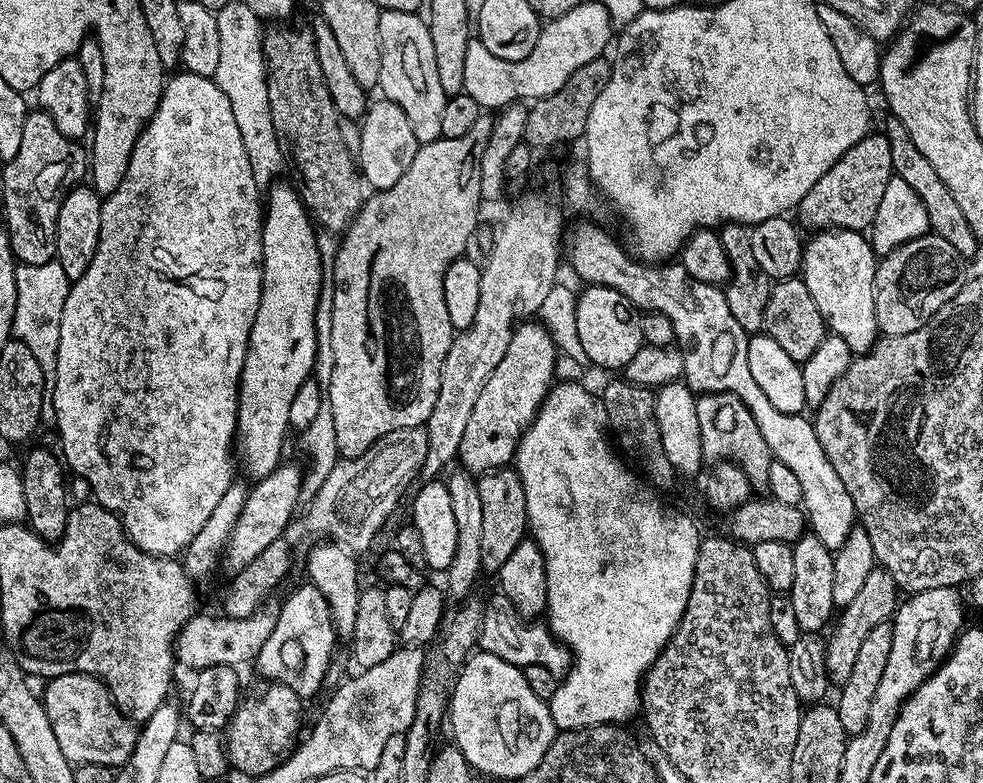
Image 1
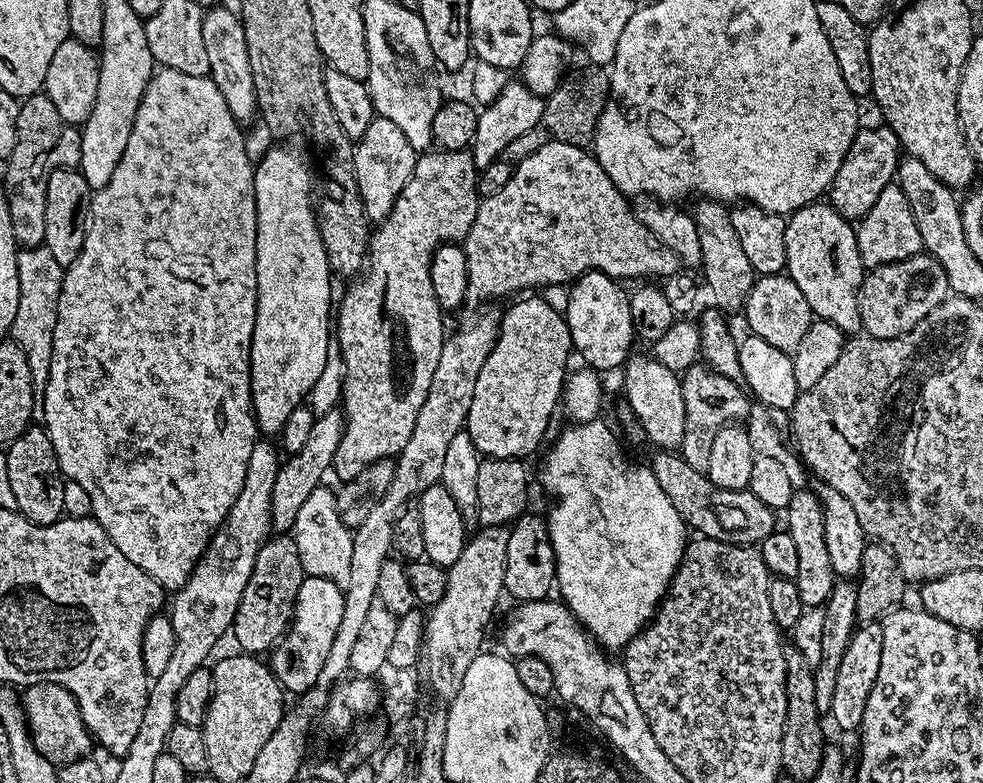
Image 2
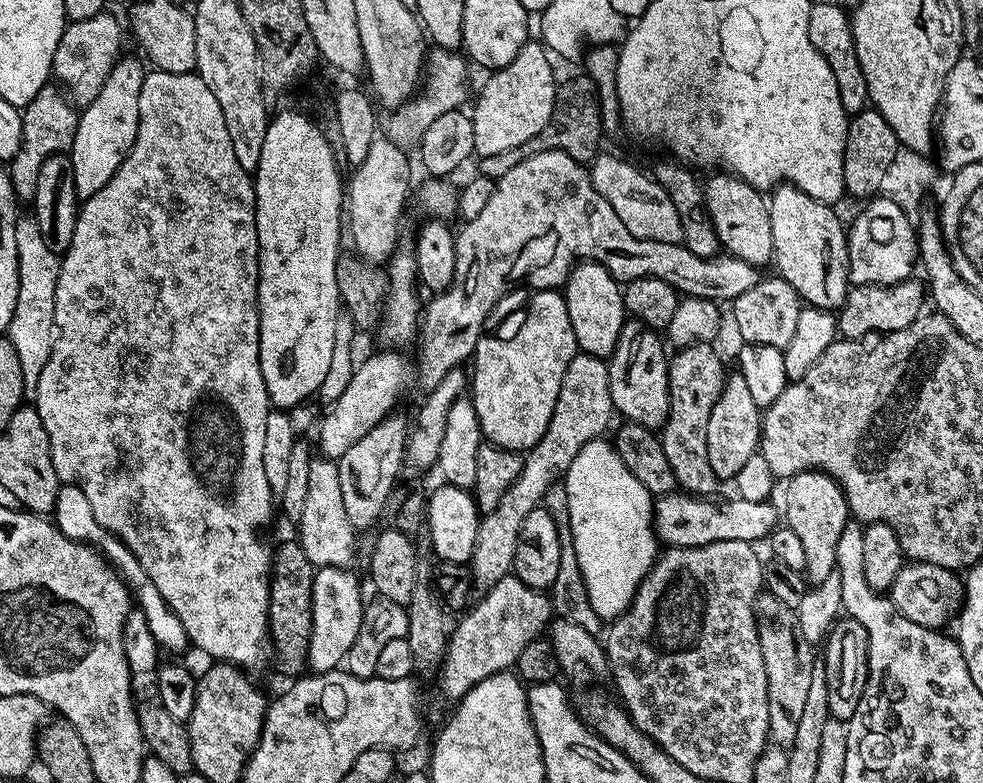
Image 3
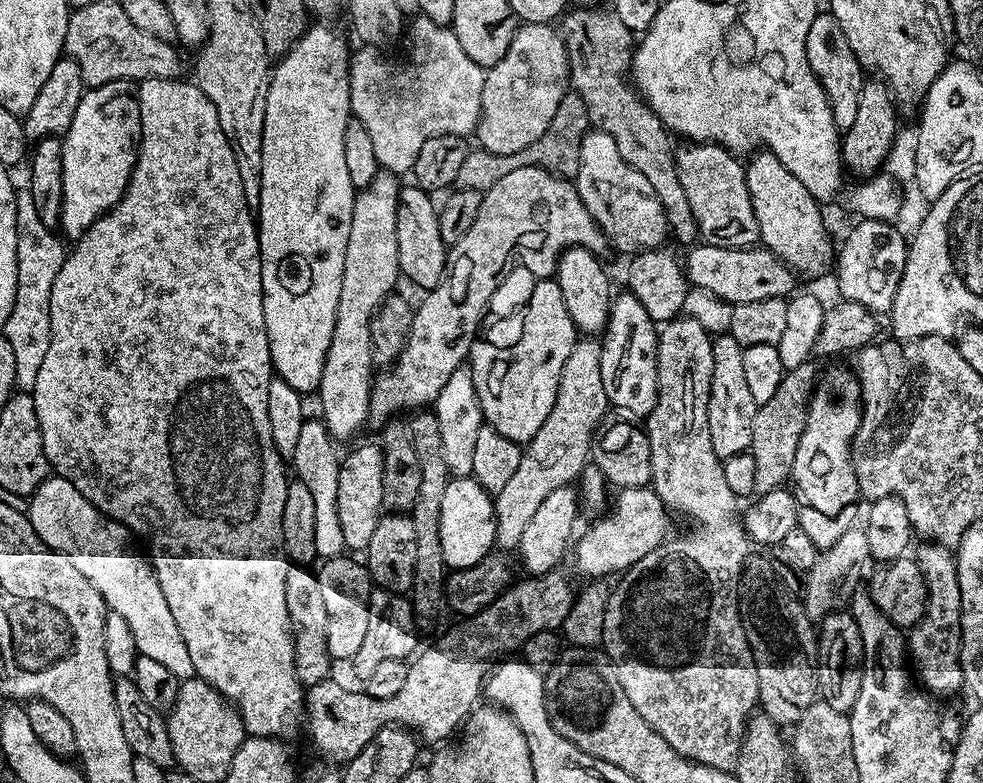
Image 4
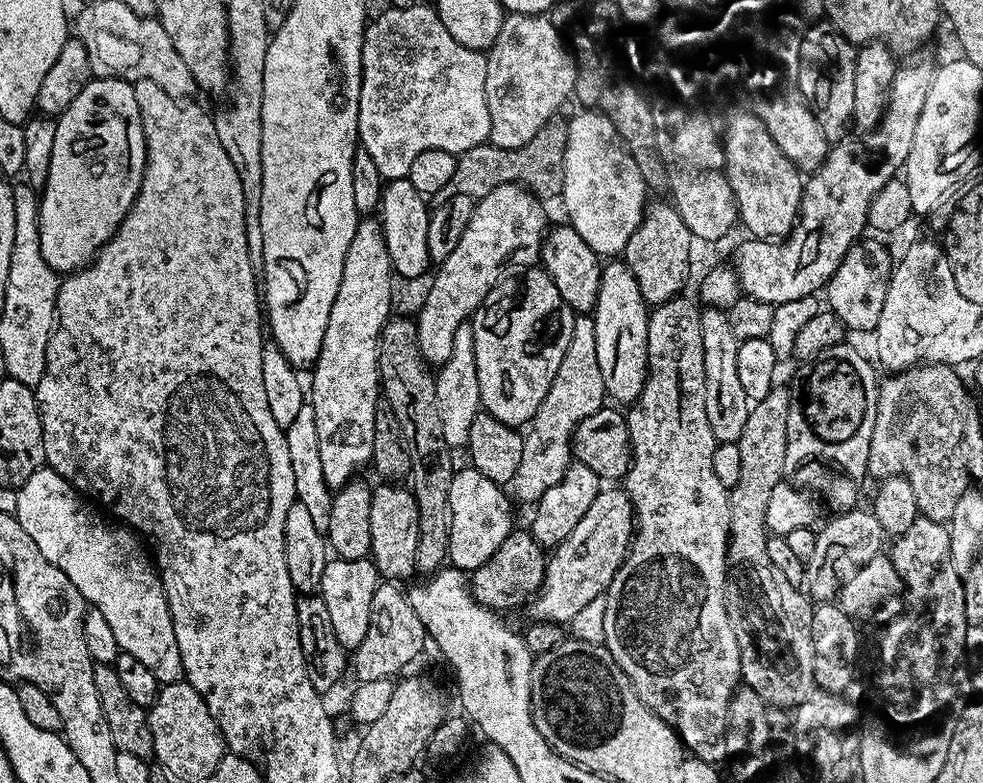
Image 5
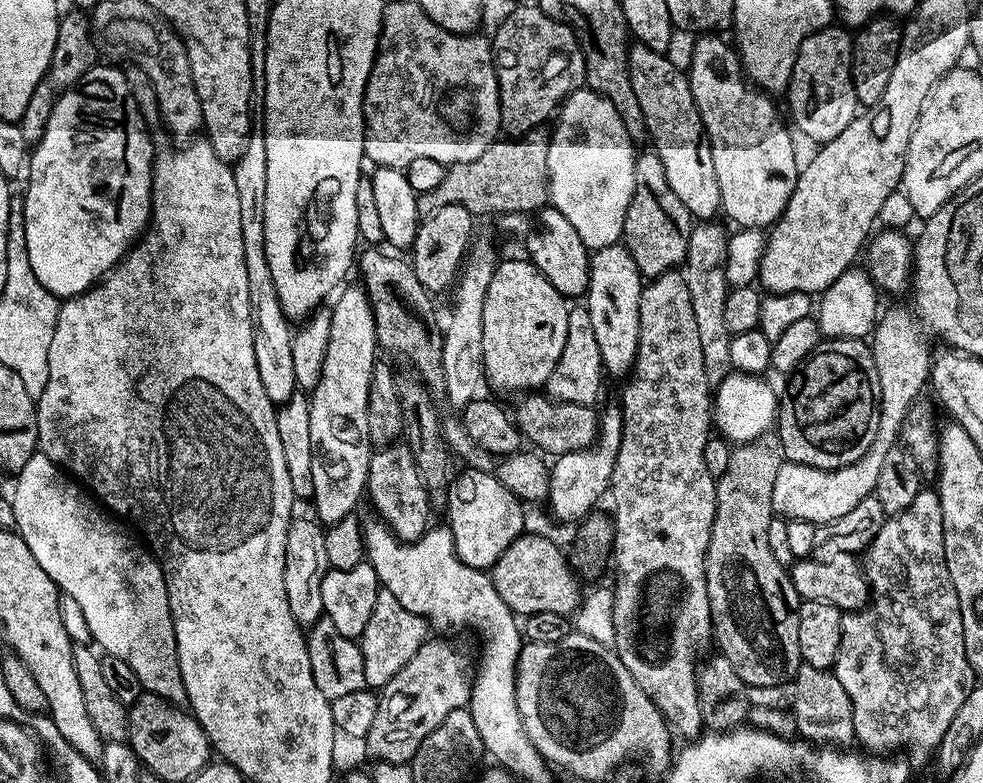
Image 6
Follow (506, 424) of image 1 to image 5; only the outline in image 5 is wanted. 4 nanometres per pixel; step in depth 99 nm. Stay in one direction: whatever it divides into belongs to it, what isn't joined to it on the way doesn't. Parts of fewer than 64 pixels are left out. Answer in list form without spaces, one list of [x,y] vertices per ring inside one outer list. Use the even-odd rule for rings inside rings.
[[[529,267],[523,274],[524,293],[520,301],[505,314],[501,320],[492,316],[471,317],[474,334],[474,362],[478,366],[478,390],[483,411],[488,412],[498,422],[506,422],[513,426],[527,425],[534,418],[538,406],[542,406],[542,398],[546,398],[546,390],[550,390],[550,382],[554,382],[554,374],[558,374],[558,366],[562,362],[562,354],[566,354],[566,346],[570,346],[570,334],[574,330],[577,313],[558,294],[558,286],[545,272],[543,267]]]

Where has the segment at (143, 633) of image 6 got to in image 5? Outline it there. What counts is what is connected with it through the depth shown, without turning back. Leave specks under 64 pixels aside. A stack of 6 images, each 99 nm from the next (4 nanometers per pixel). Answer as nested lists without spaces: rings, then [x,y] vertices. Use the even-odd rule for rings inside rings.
[[[47,466],[30,474],[30,478],[26,478],[26,482],[20,485],[16,492],[14,515],[22,530],[30,534],[34,546],[38,546],[42,558],[58,566],[58,570],[62,570],[62,574],[66,574],[66,578],[74,582],[76,589],[84,595],[91,607],[102,610],[102,618],[110,622],[110,630],[114,630],[114,638],[122,652],[134,654],[138,662],[143,662],[149,670],[154,670],[161,685],[175,684],[183,677],[182,654],[178,654],[178,638],[174,638],[174,622],[160,573],[156,571],[141,537],[133,529],[105,518],[71,484],[67,484],[55,470]]]

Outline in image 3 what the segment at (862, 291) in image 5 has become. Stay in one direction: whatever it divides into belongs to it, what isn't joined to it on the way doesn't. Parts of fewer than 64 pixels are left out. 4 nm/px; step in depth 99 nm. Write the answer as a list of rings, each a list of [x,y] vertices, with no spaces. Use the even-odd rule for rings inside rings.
[[[883,194],[869,199],[868,204],[856,216],[852,228],[847,229],[848,238],[848,279],[853,285],[858,284],[897,284],[913,275],[912,263],[918,260],[918,232],[913,221],[901,210],[898,202]]]

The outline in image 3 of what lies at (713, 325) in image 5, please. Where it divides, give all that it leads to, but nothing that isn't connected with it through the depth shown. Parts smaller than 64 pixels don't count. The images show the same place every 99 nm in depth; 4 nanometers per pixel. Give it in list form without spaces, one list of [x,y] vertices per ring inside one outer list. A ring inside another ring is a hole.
[[[729,375],[716,405],[709,411],[706,439],[710,470],[717,481],[731,481],[746,466],[750,457],[757,455],[756,448],[762,441],[762,408],[750,398],[750,390],[743,376]]]

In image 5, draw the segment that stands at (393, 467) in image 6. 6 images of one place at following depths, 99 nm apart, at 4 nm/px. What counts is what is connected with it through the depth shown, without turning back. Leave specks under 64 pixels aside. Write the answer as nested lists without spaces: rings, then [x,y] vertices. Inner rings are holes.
[[[403,483],[377,484],[372,488],[370,498],[370,559],[385,581],[401,582],[416,572],[414,554],[418,551],[418,502],[411,487]]]

